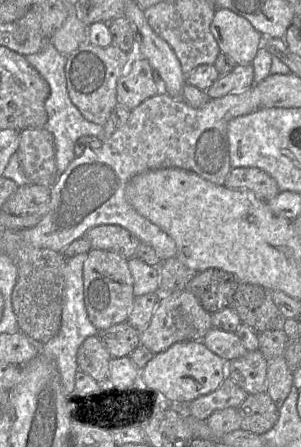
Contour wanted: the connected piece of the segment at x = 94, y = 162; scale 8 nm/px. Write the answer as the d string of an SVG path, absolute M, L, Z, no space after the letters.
M254 86L245 91L232 91L221 98L209 99L200 108L193 108L182 99L172 98L164 92L147 98L130 110L127 122L115 129L100 148L87 151L69 163L65 171L59 174L51 186L50 208L47 214L36 226L19 230L19 233L34 247L62 252L70 243L83 237L94 226L119 225L132 233L140 242L152 246L162 261L175 256L174 240L157 225L140 215L126 200L127 183L137 174L148 170L180 168L194 172L216 185L224 185L232 169L227 135L228 124L232 119L250 114L259 108L260 98L258 92L254 91Z

